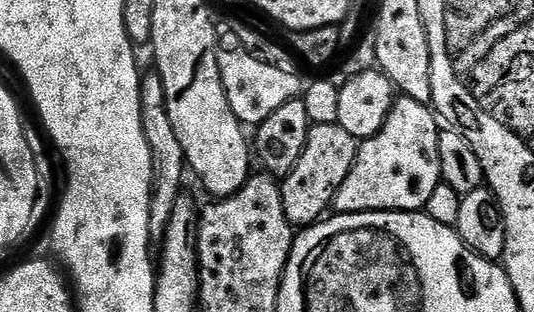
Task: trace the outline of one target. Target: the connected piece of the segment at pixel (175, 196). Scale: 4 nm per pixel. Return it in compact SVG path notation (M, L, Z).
M151 69L139 81L141 97L141 125L145 129L145 141L151 154L151 208L149 209L149 229L152 240L162 240L165 229L169 225L169 217L173 215L173 205L178 201L183 187L183 174L189 168L185 149L181 149L181 141L177 141L177 133L169 121L169 109L165 105L165 85L159 72Z

